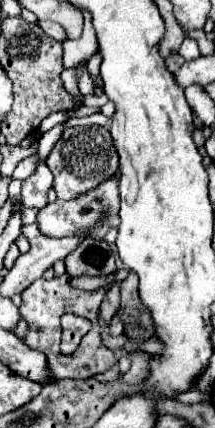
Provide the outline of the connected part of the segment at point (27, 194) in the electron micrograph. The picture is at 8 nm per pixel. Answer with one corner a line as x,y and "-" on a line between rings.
40,162
38,170
22,182
22,204
44,208
48,204
48,190
52,188
52,172
44,162

